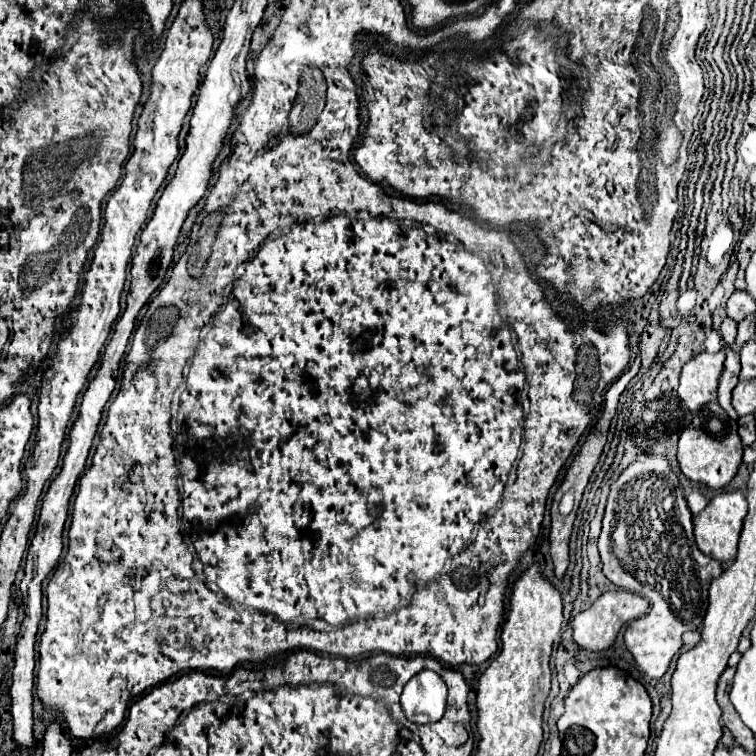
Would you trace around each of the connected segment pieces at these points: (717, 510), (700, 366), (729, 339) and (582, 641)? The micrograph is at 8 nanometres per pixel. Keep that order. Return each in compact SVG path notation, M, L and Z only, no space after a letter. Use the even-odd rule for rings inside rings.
M731 490L731 492L723 492L719 496L715 496L703 512L699 512L693 522L695 522L695 542L699 546L699 550L705 556L717 558L719 562L731 560L737 554L737 542L739 542L739 534L743 528L743 518L747 516L747 500L745 494L741 490Z
M701 352L683 366L679 396L691 412L717 400L717 382L723 372L723 360L723 352Z
M725 318L721 324L721 336L727 346L731 346L735 342L735 334L737 334L737 322L731 318Z
M611 590L611 592L603 592L587 610L579 612L573 622L571 622L571 628L573 628L573 640L589 650L589 652L599 652L599 650L605 650L609 648L613 642L615 642L615 636L617 632L621 630L621 626L625 626L627 622L635 620L635 618L641 618L643 614L647 612L647 600L641 598L639 594L633 594L633 592L627 592L627 590Z

